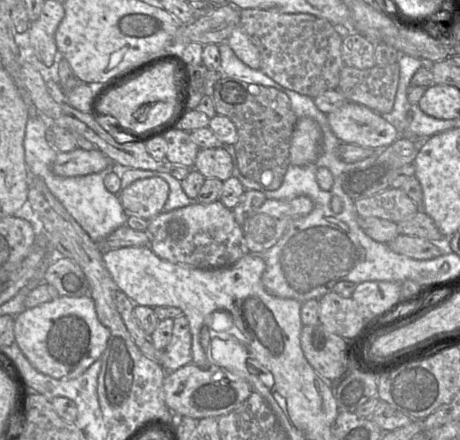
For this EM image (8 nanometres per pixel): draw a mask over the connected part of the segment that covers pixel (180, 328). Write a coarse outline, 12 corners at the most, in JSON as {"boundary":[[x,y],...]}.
{"boundary":[[184,315],[174,318],[163,350],[165,374],[192,362],[191,333]]}

